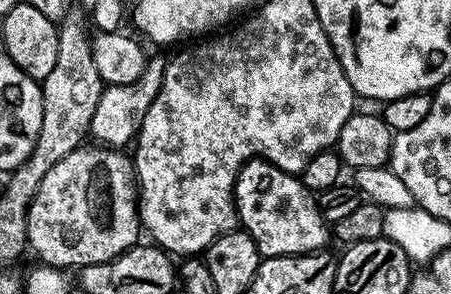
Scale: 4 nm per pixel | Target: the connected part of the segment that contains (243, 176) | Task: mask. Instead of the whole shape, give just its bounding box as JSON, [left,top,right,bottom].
[234,159,328,259]

